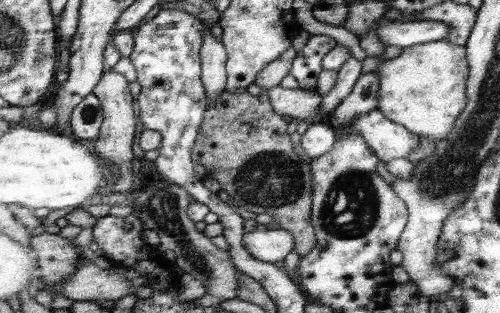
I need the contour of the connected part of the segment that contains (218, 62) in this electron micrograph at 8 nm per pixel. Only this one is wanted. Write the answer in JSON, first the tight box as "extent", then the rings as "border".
{"extent":[201,32,227,101],"border":[[[210,32],[204,35],[201,50],[203,60],[203,82],[207,90],[208,101],[217,101],[217,96],[225,91],[227,81],[227,51],[222,41],[216,40]]]}

